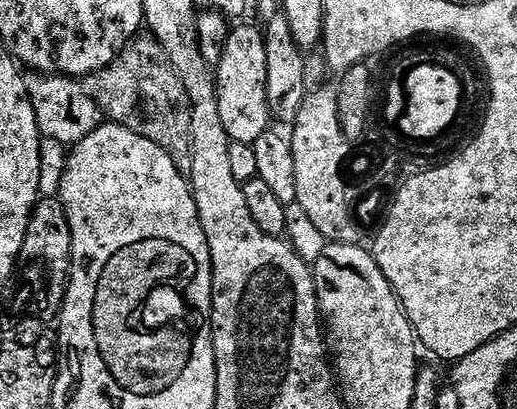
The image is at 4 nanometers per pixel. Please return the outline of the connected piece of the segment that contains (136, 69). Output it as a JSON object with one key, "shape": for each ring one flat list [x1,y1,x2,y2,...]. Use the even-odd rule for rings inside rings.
{"shape":[[139,34,128,40,111,64,86,77,85,91,108,121,133,130,133,134,141,134,141,138,149,138,149,142,157,142,157,146,176,158,188,151,187,95,179,75,154,36]]}

